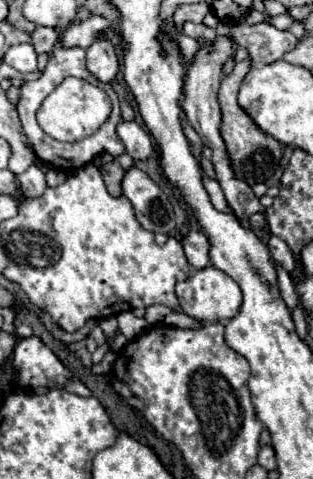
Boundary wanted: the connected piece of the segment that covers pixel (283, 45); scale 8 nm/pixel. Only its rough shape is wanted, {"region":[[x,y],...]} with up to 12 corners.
{"region":[[267,22],[235,26],[235,42],[253,64],[281,60],[297,46],[291,32]]}

